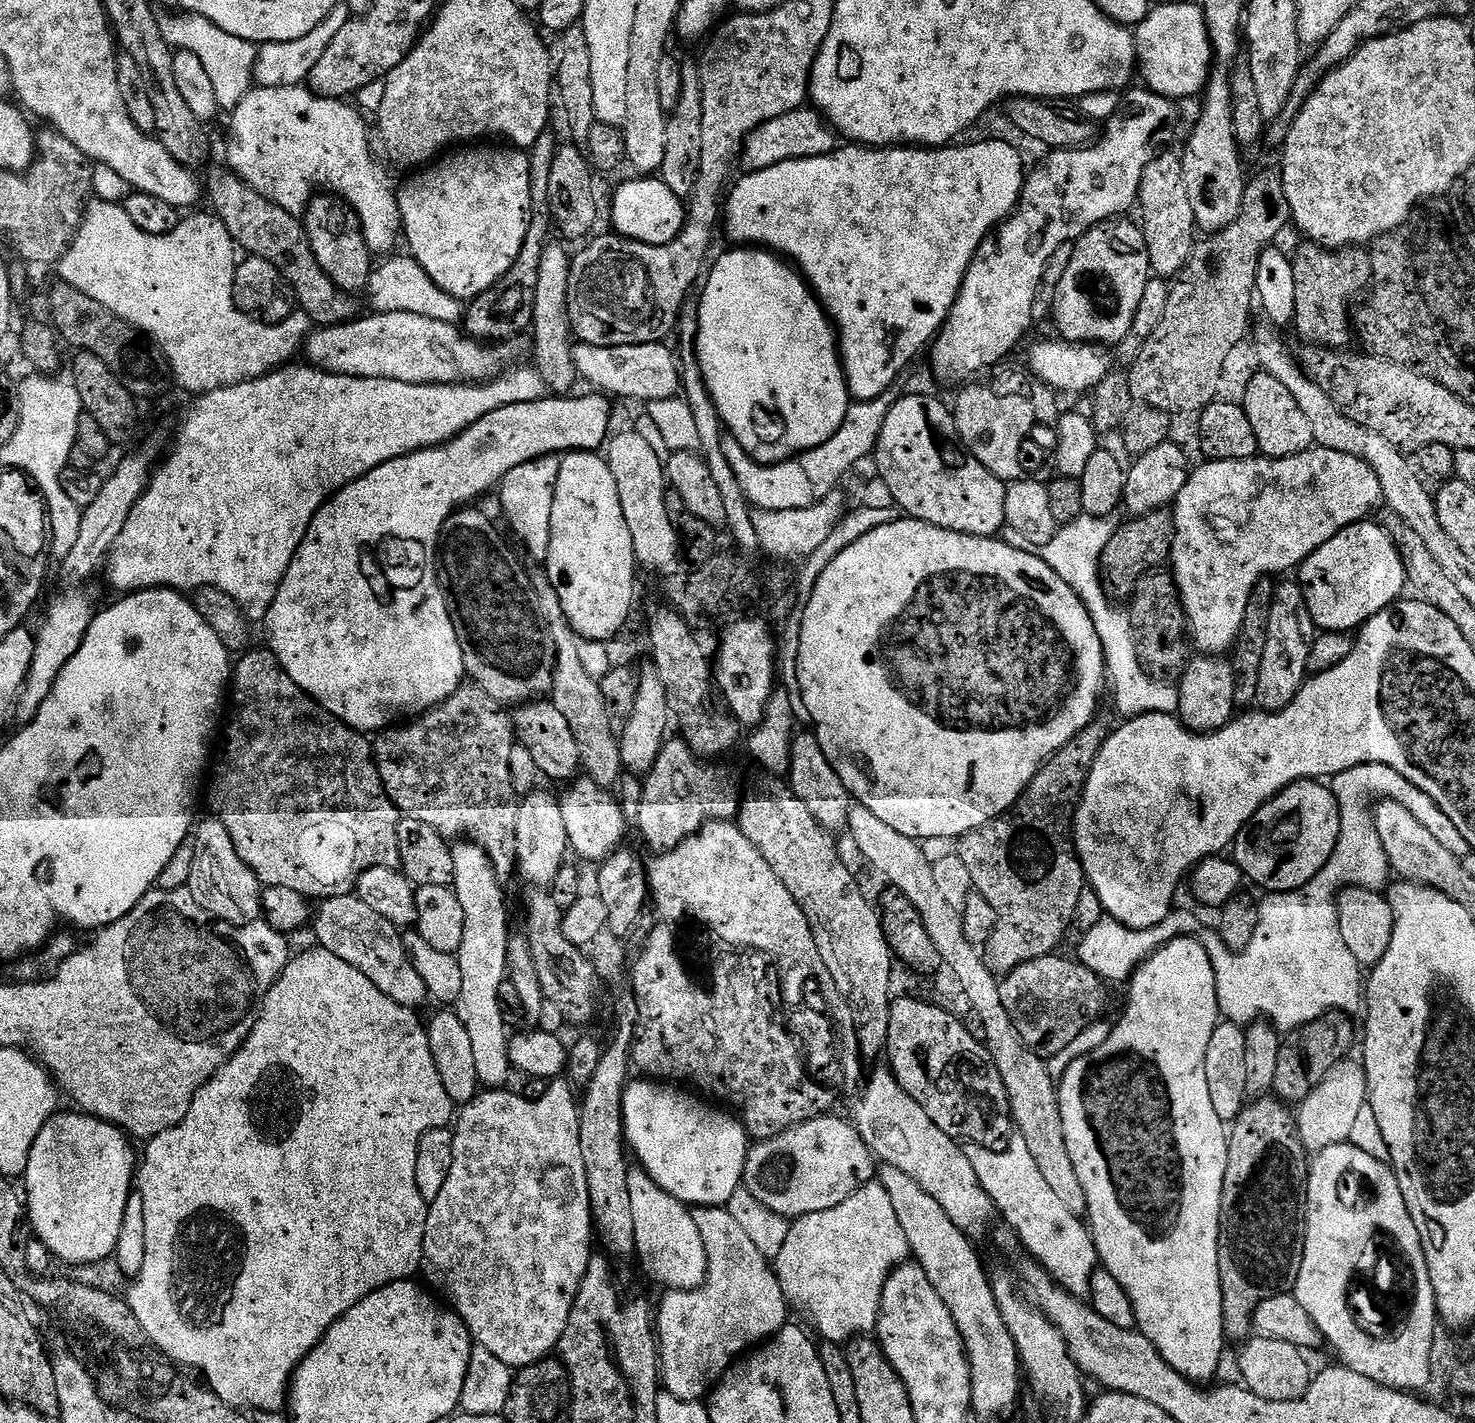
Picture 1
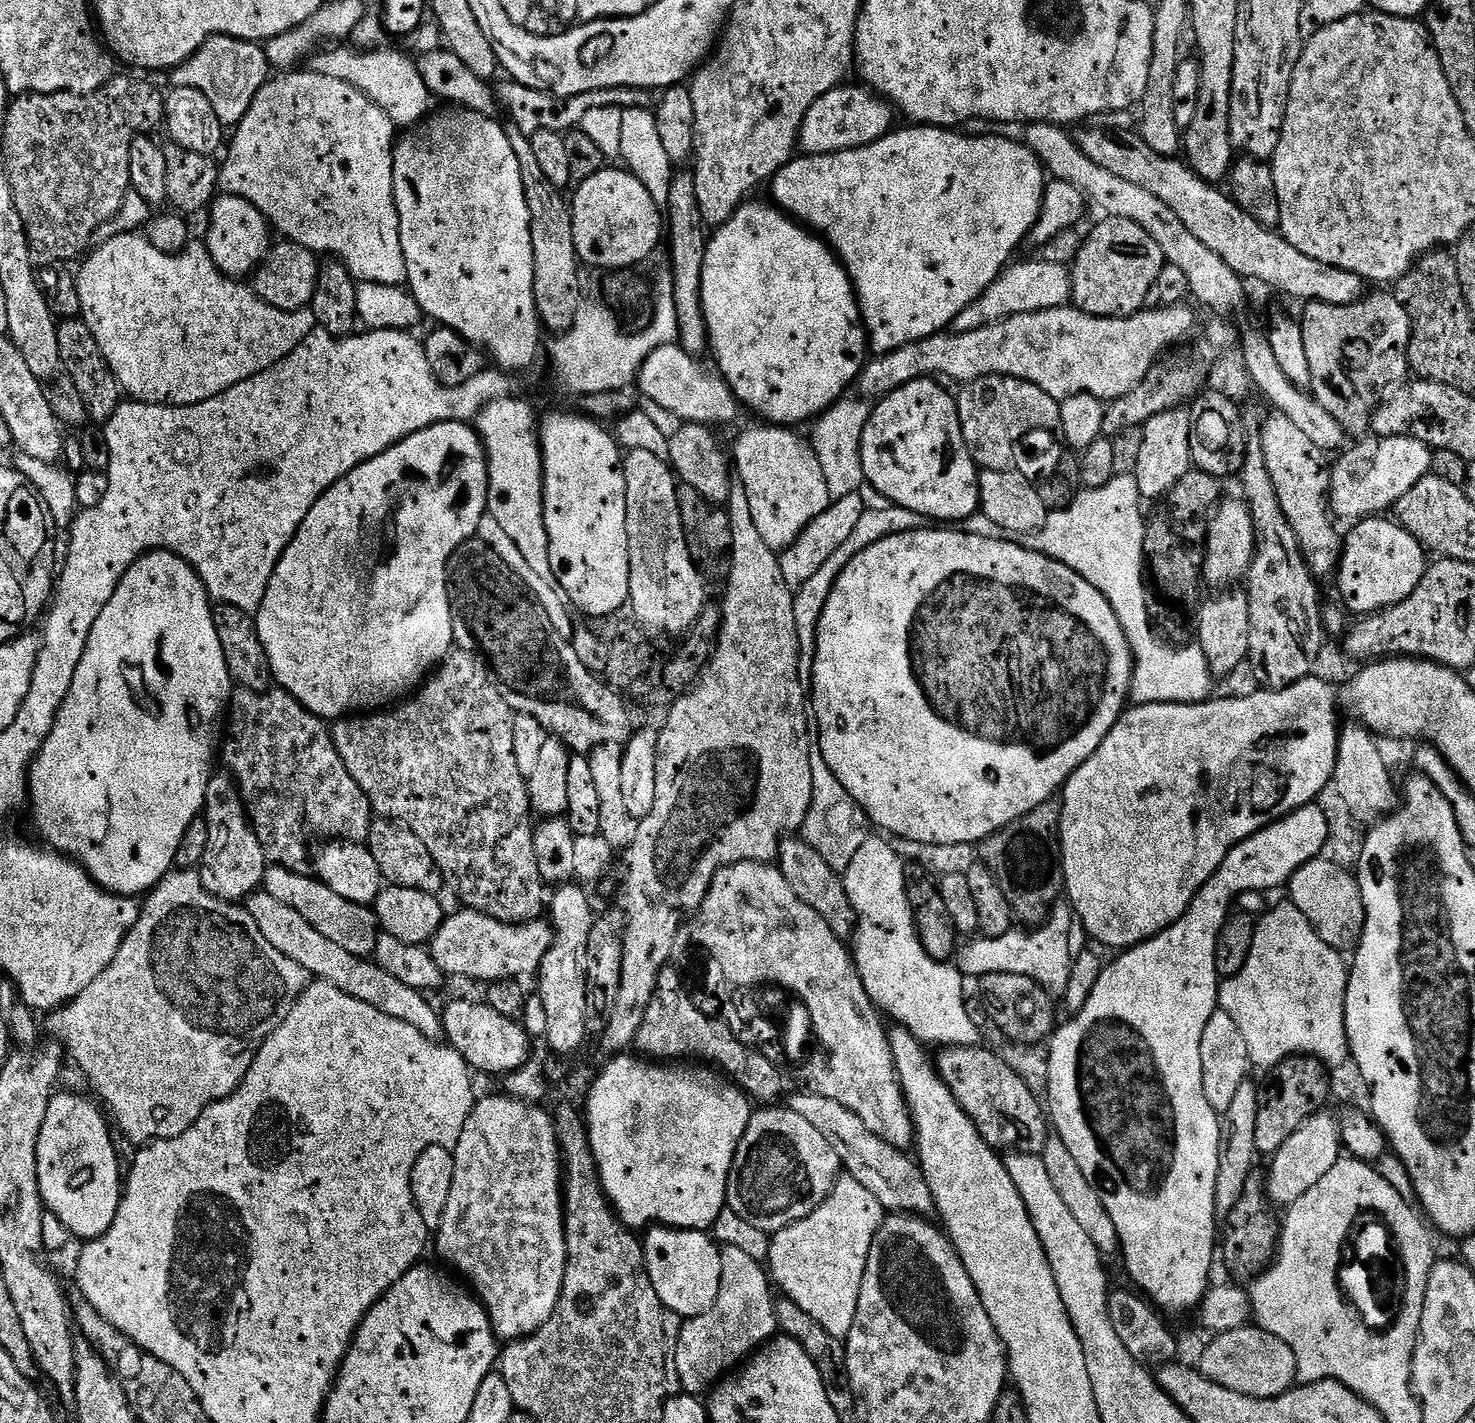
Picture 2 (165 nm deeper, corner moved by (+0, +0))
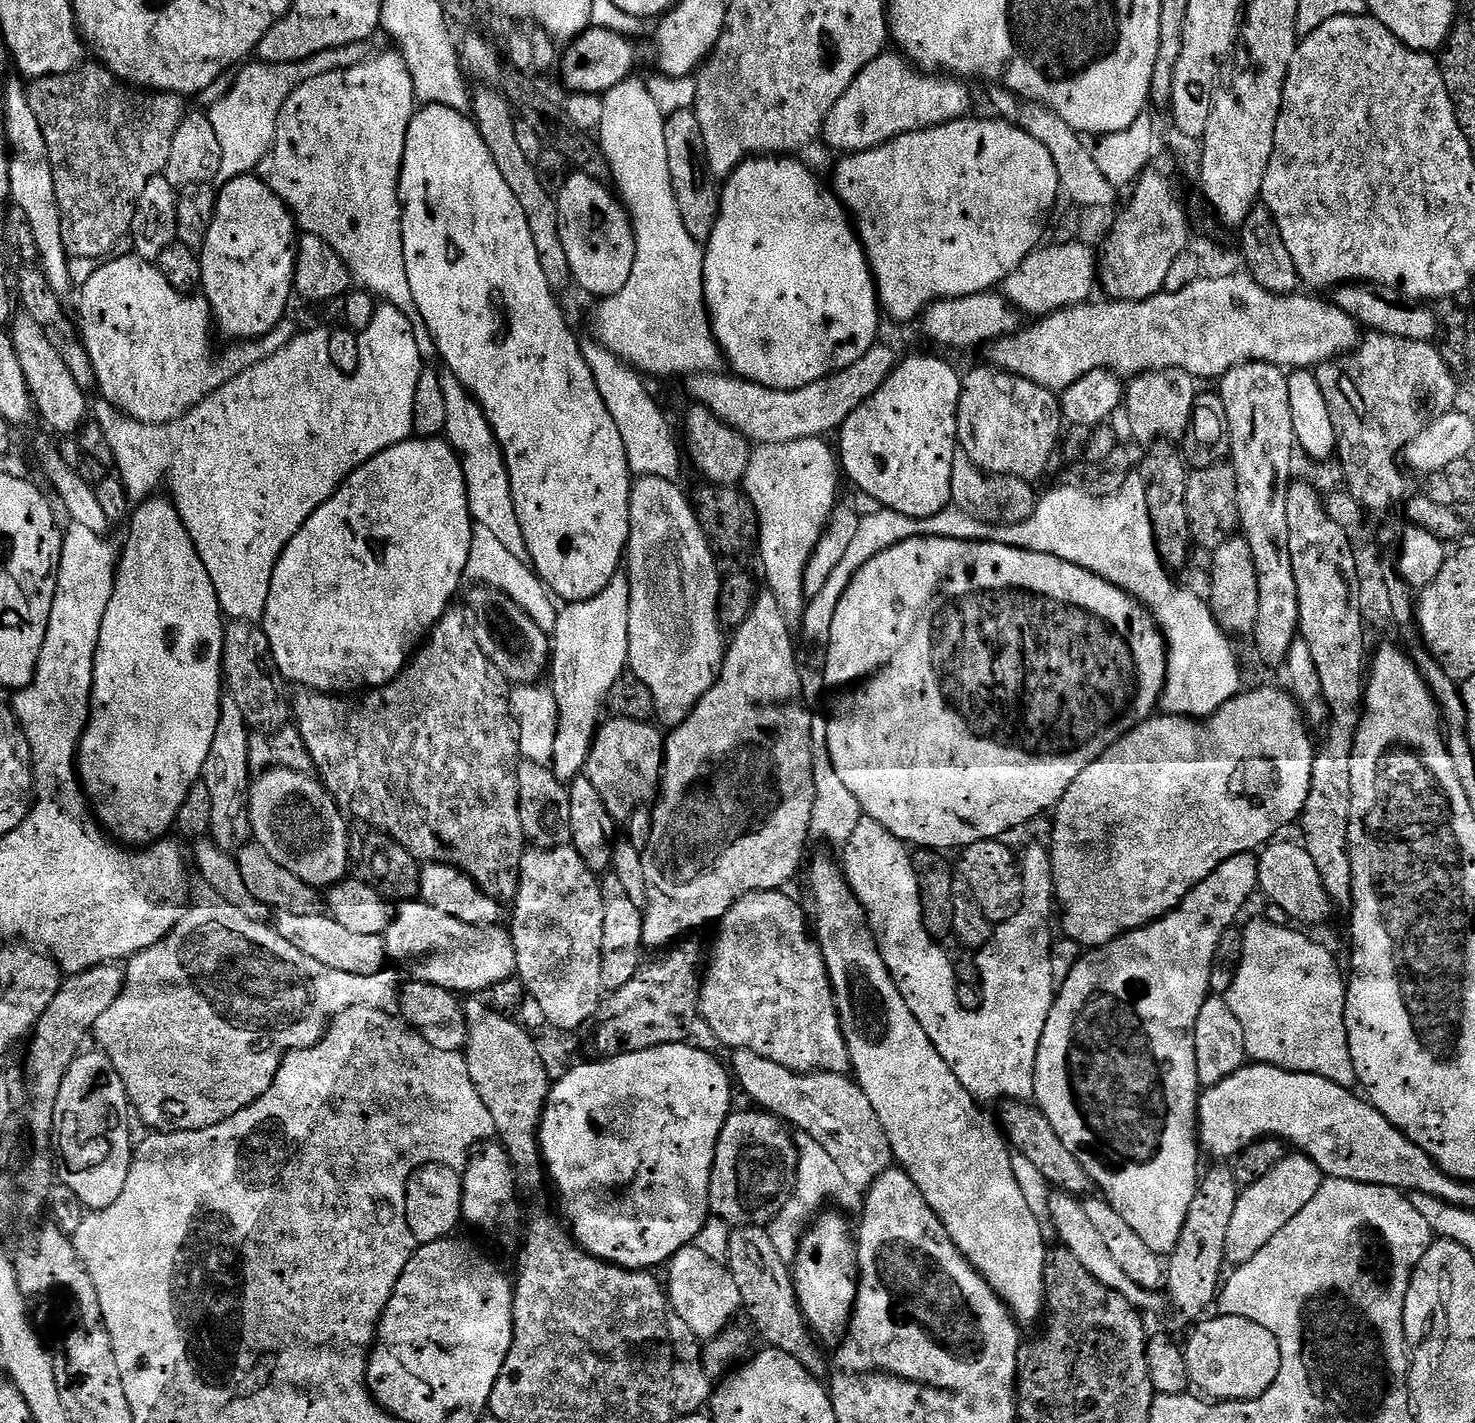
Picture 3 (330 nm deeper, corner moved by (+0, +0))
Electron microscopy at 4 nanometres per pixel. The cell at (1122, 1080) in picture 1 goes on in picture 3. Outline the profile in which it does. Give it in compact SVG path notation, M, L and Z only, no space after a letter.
M1243 852L1234 858L1230 858L1226 862L1222 862L1222 866L1218 866L1218 870L1214 870L1214 874L1210 874L1198 886L1194 886L1194 890L1190 890L1190 894L1186 894L1186 898L1178 905L1175 910L1163 916L1160 920L1154 920L1147 924L1145 928L1136 928L1133 932L1127 932L1125 936L1119 936L1117 940L1112 940L1109 944L1103 944L1100 948L1093 948L1083 953L1084 957L1073 966L1068 972L1068 977L1063 977L1062 983L1059 985L1056 993L1056 1000L1052 1004L1050 1010L1050 1018L1046 1018L1046 1030L1042 1030L1042 1042L1038 1046L1038 1058L1036 1059L1036 1077L1034 1078L1034 1086L1036 1094L1034 1097L1035 1103L1038 1105L1041 1112L1050 1122L1050 1126L1054 1126L1054 1130L1058 1134L1058 1138L1062 1138L1062 1146L1066 1146L1066 1150L1070 1150L1070 1154L1074 1154L1074 1158L1078 1158L1078 1162L1082 1162L1082 1166L1086 1170L1086 1174L1090 1174L1093 1185L1097 1189L1101 1188L1103 1199L1114 1206L1114 1210L1118 1210L1118 1214L1122 1214L1122 1218L1126 1218L1126 1222L1137 1234L1142 1237L1142 1242L1146 1242L1146 1246L1150 1246L1150 1250L1161 1254L1171 1254L1176 1249L1178 1238L1182 1234L1182 1226L1186 1222L1186 1214L1190 1214L1190 1202L1194 1202L1194 1194L1196 1189L1200 1187L1200 1177L1202 1168L1199 1168L1200 1156L1202 1157L1202 1145L1198 1139L1198 1109L1200 1106L1200 1094L1202 1085L1198 1078L1198 1062L1194 1058L1194 1022L1198 1022L1198 1010L1202 1010L1202 1006L1208 1000L1210 995L1210 966L1214 962L1214 950L1218 946L1218 942L1222 938L1222 934L1226 929L1233 927L1237 923L1236 915L1244 908L1244 903L1252 896L1252 891L1257 891L1260 883L1260 861L1251 852Z

